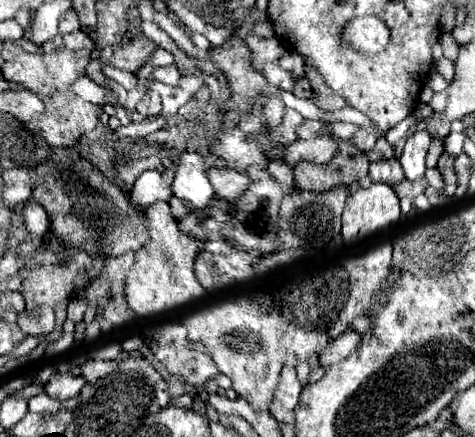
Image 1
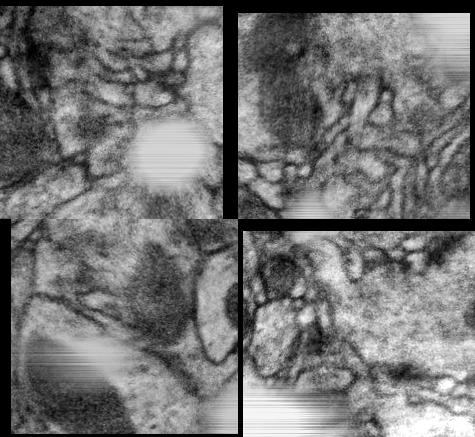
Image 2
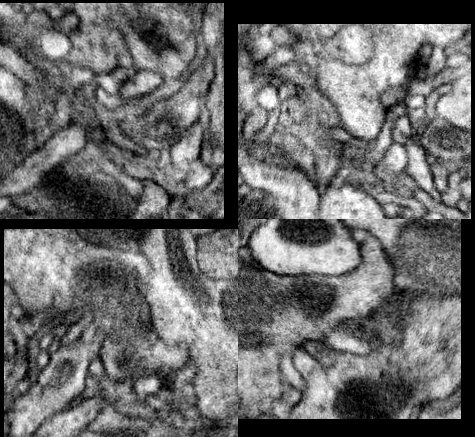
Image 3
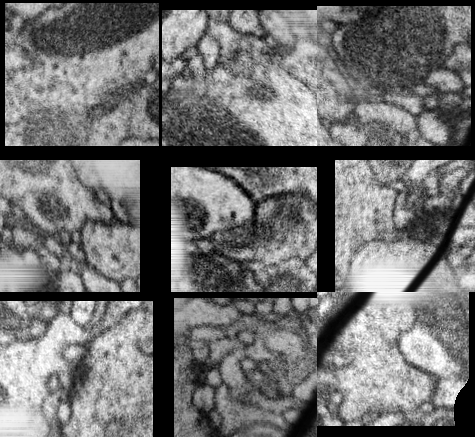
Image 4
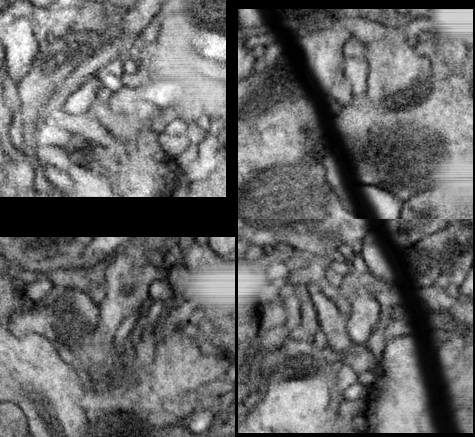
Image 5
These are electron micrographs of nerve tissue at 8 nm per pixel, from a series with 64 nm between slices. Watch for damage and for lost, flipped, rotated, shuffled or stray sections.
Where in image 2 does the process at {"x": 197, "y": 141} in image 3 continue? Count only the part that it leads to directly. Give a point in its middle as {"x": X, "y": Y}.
{"x": 272, "y": 196}

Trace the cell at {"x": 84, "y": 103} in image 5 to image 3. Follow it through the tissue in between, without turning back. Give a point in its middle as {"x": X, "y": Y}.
{"x": 139, "y": 86}

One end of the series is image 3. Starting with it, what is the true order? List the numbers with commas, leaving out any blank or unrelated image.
3, 5, 1, 4, 2

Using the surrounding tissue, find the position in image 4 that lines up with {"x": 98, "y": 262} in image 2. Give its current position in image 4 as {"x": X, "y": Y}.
{"x": 239, "y": 87}

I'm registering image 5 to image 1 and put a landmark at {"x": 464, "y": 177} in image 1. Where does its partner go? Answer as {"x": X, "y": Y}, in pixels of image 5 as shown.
{"x": 303, "y": 304}

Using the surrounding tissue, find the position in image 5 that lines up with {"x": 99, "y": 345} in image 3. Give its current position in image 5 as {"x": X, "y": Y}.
{"x": 100, "y": 316}

